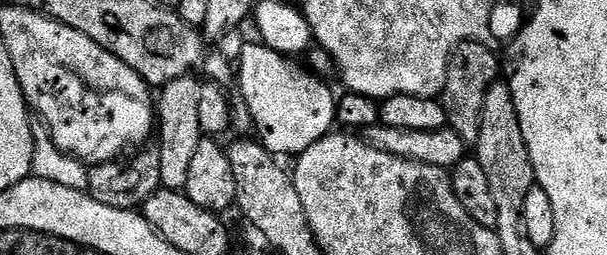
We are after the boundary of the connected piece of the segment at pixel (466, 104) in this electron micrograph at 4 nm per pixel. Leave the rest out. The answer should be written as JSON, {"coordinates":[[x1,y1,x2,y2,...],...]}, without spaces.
{"coordinates":[[464,41,448,61,448,73,440,102,446,114,447,124,467,145,477,144,482,124,484,97,488,97,488,89,492,89,492,85,500,79,500,55,496,52,494,47,483,43]]}

